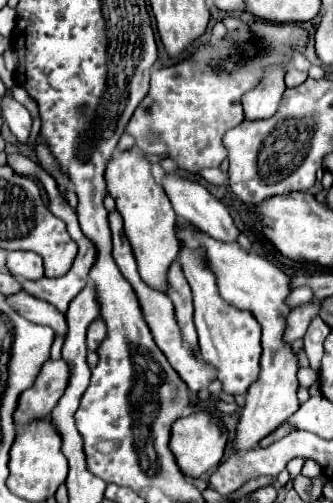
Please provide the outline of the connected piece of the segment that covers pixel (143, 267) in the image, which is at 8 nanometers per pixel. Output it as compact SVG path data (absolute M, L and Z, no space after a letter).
M136 151L114 153L106 167L106 185L108 193L116 201L116 209L124 219L124 231L132 245L134 257L138 261L140 277L152 289L168 293L168 269L178 257L178 239L176 239L176 213L162 185L156 185L150 175L150 163L146 157Z

